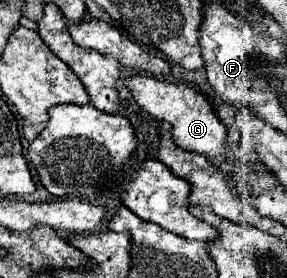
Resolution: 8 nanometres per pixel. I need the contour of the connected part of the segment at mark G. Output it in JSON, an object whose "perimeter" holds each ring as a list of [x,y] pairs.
{"perimeter":[[[131,75],[125,79],[127,89],[141,109],[157,119],[165,119],[173,127],[173,139],[181,149],[203,153],[203,155],[223,155],[227,151],[227,127],[217,119],[211,105],[203,95],[183,83],[169,83],[153,75]]]}

